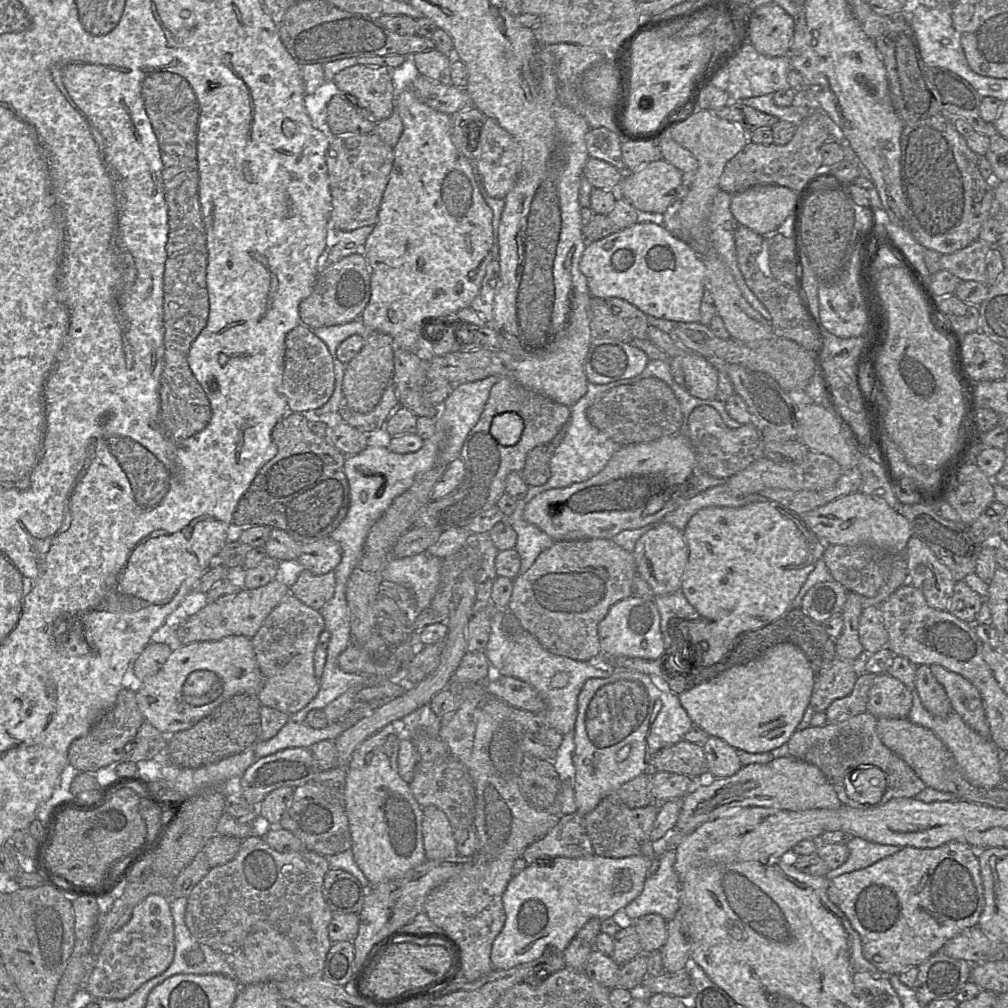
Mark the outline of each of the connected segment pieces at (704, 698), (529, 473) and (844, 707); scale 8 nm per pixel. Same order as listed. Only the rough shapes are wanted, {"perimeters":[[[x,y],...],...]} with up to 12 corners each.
{"perimeters":[[[793,643],[678,697],[736,750],[786,744],[816,674]],[[556,447],[531,450],[520,472],[528,486],[541,486],[550,476]],[[862,673],[850,695],[826,710],[836,724],[867,711],[876,675]]]}

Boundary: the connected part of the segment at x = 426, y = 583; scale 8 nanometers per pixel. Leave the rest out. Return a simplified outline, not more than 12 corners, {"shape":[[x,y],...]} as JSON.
{"shape":[[390,557],[383,581],[408,588],[415,611],[436,594],[443,559]]}

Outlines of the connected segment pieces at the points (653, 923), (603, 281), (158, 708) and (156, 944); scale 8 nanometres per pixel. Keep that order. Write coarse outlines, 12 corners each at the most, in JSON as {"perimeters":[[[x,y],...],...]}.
{"perimeters":[[[659,914],[634,921],[642,954],[659,951],[667,923]],[[665,228],[588,244],[593,298],[698,323],[706,268]],[[252,640],[172,651],[141,683],[145,722],[169,736],[235,694],[258,695]],[[149,895],[108,938],[86,990],[126,999],[167,970],[170,900]]]}

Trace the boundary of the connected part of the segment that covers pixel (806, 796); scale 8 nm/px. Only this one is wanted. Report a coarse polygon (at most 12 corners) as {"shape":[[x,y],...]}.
{"shape":[[789,756],[743,766],[684,796],[676,849],[702,824],[764,807],[841,805],[813,764]]}

